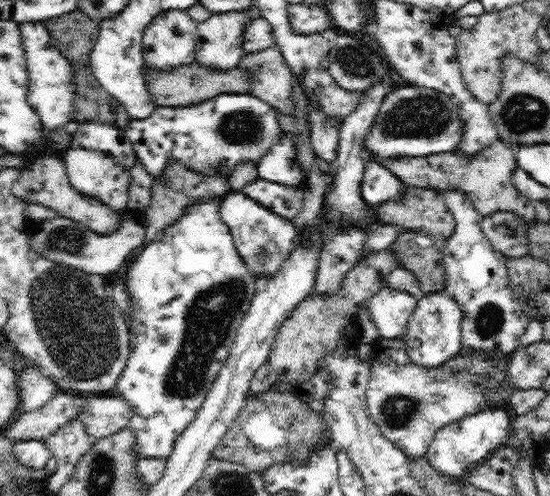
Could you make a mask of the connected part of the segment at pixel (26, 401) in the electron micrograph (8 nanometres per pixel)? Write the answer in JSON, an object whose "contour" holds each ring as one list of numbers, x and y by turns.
{"contour":[[36,365,26,367,19,372,17,384,23,412,41,408,43,404,47,404,47,401,61,392,52,379,45,376]]}

